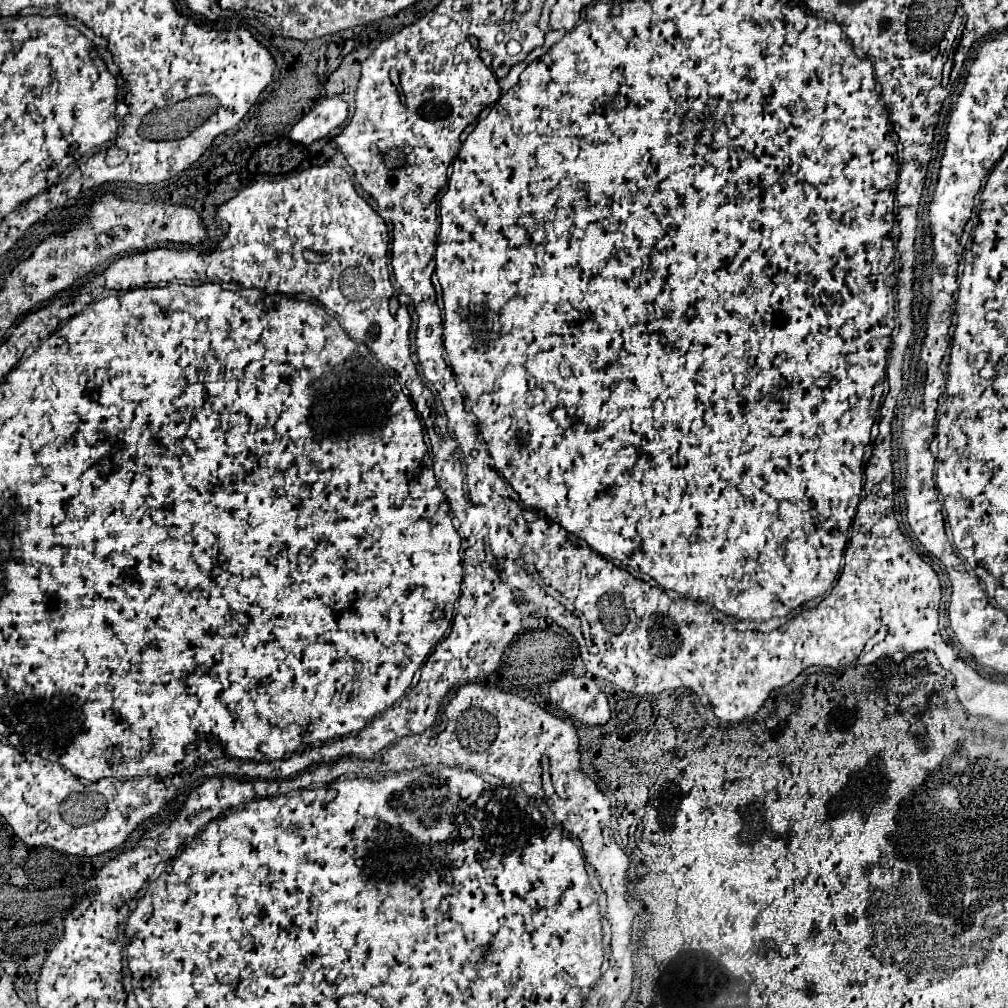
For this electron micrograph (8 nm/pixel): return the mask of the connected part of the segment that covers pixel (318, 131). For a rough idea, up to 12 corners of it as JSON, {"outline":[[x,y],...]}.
{"outline":[[321,100],[289,132],[309,146],[347,120],[347,102]]}

